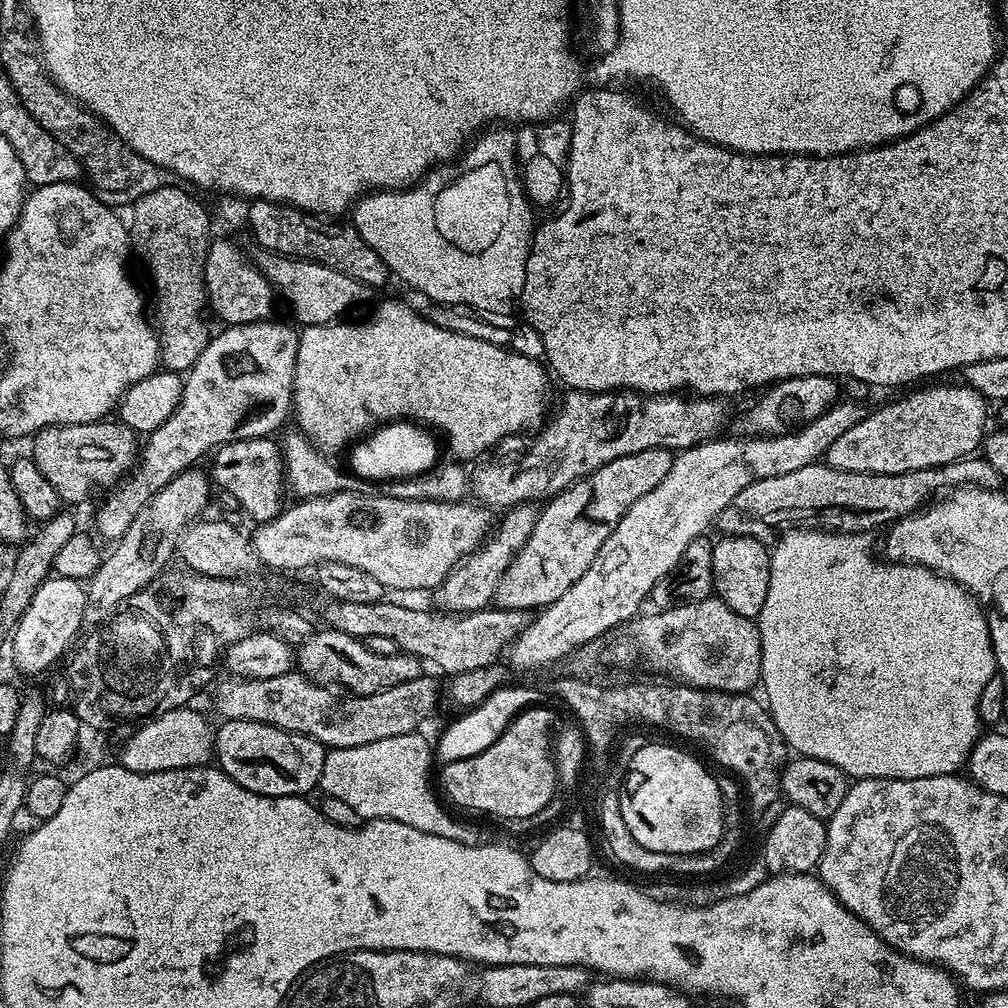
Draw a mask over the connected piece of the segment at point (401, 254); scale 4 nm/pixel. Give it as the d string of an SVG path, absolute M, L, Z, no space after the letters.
M489 127L487 130L481 131L478 138L473 139L463 149L459 158L453 159L451 162L441 163L435 170L429 171L428 175L419 182L411 186L401 187L399 190L373 190L361 196L351 209L350 223L356 227L358 234L362 234L366 246L370 246L370 250L374 250L378 254L378 258L382 258L382 262L386 262L389 273L395 279L397 276L398 279L405 280L409 284L407 286L409 289L426 294L433 304L463 306L475 310L477 313L487 314L492 318L507 317L511 313L508 311L517 307L522 294L522 286L526 282L526 262L532 249L534 235L534 223L532 224L534 208L529 201L527 192L524 191L520 165L516 162L517 151L516 134L511 127Z

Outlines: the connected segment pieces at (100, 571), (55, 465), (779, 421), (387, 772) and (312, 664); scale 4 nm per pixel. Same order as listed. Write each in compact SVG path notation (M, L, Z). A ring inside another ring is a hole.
M193 466L187 472L178 474L169 484L162 486L152 495L147 508L138 510L138 518L130 522L130 530L115 545L112 557L105 559L92 573L86 584L88 605L84 611L84 622L95 630L112 615L112 611L130 594L138 594L155 576L160 575L173 563L177 555L177 539L192 521L205 515L208 508L208 495L214 492L207 471L199 472Z
M119 422L95 424L55 424L41 428L31 441L30 458L58 490L65 505L80 504L99 488L111 489L131 473L138 463L138 436Z
M792 376L789 380L777 380L763 393L764 397L753 408L748 408L740 416L736 428L741 437L780 436L801 424L814 422L826 410L830 410L841 399L840 388L830 376Z
M419 731L410 734L398 734L394 738L382 738L378 742L366 742L366 746L350 746L349 748L333 748L325 751L322 778L318 788L324 796L342 798L360 816L361 821L393 820L406 822L406 826L414 826L414 830L422 830L426 834L438 834L442 838L450 838L454 842L462 842L466 846L478 846L485 843L486 836L476 824L467 824L464 820L455 820L442 805L436 801L432 788L428 785L428 767L434 763L434 748Z
M325 627L323 631L313 631L298 648L299 671L318 684L331 684L345 692L365 696L393 688L402 682L410 682L422 675L422 661L418 656L399 650L394 654L374 654L374 650L370 650L362 640L350 634L342 634L329 627Z

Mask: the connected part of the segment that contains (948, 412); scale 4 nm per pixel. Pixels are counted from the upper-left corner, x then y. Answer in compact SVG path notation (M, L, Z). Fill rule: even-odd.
M932 382L932 383L929 383L927 386L917 387L915 390L912 390L912 391L917 390L917 392L912 392L912 393L909 394L909 396L902 397L901 400L894 400L890 404L886 404L882 408L876 409L874 412L869 411L862 418L862 422L858 422L858 426L850 426L850 430L846 430L846 434L840 435L840 437L838 437L833 442L833 444L830 445L830 450L828 451L828 454L827 454L827 457L826 457L826 462L834 470L850 470L854 474L862 474L863 472L869 472L870 474L906 474L907 472L913 472L914 470L926 470L927 468L937 468L938 466L946 466L950 462L958 462L959 460L969 459L969 457L971 457L973 455L973 453L975 453L975 452L972 452L972 451L974 451L975 448L976 448L976 451L977 451L977 449L979 449L981 447L981 445L983 445L984 437L986 435L986 429L989 427L989 425L987 426L987 424L988 424L988 408L990 408L989 401L985 400L985 398L984 398L984 396L982 394L978 394L978 390L974 390L972 387L970 387L970 385L965 384L963 382L957 382L957 384L936 384L936 383L940 383L940 382Z

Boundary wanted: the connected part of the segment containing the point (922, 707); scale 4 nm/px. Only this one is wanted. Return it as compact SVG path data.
M794 528L775 541L770 552L770 590L758 617L762 642L760 684L764 688L763 699L768 713L772 715L774 726L778 726L780 737L793 753L830 762L841 768L849 778L901 780L959 773L967 765L968 755L982 735L978 698L982 695L986 682L990 682L990 678L998 672L988 629L988 616L980 609L981 601L958 581L938 572L931 572L920 564L876 560L872 553L871 538L860 535L864 534L849 534L844 530L825 532L811 528Z

